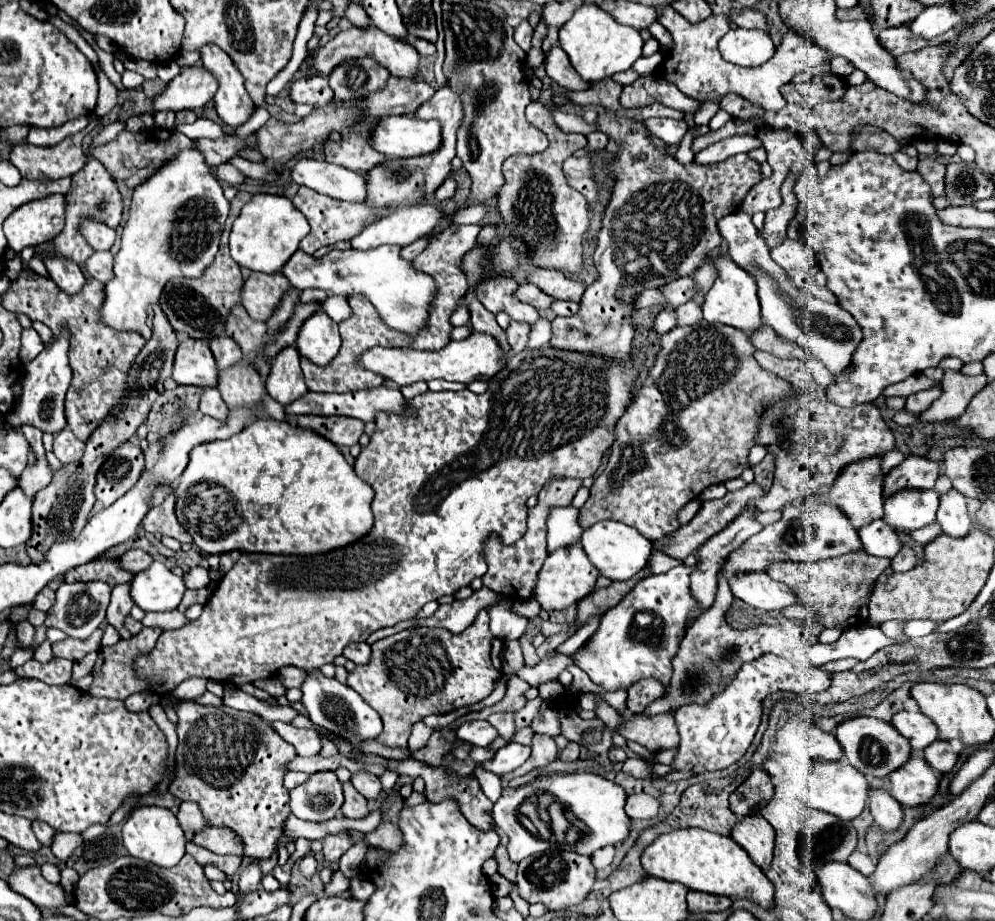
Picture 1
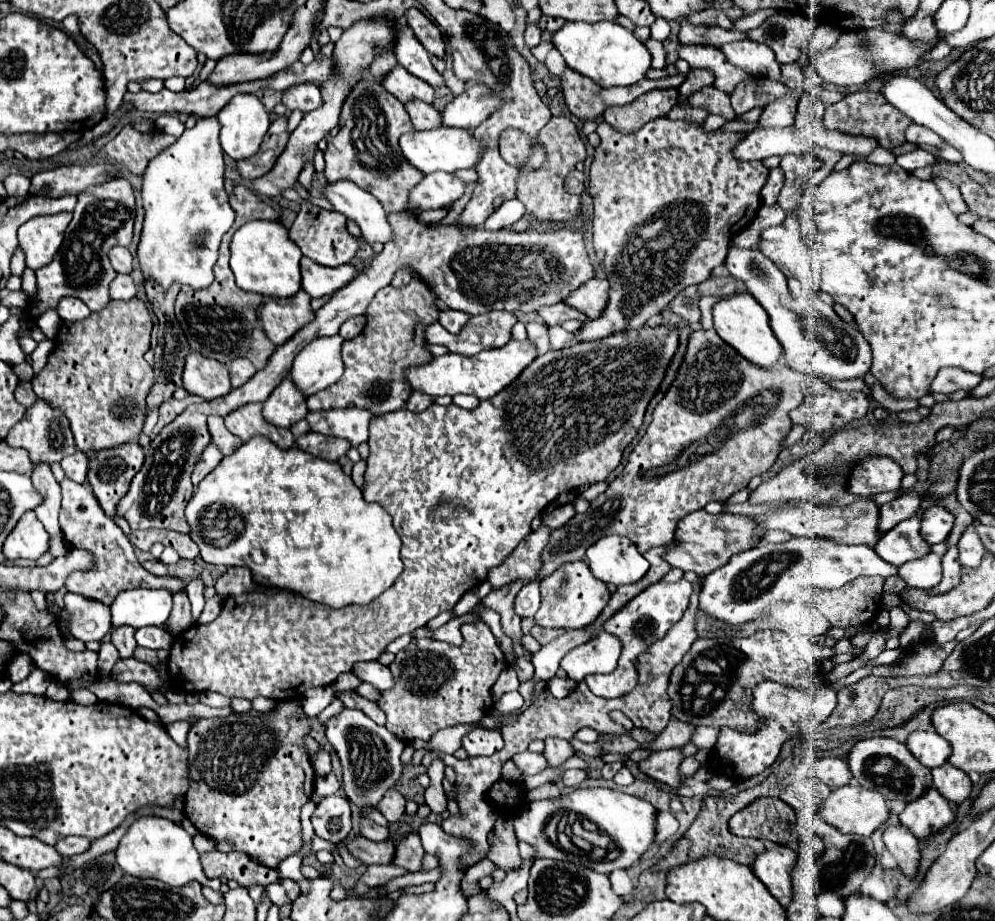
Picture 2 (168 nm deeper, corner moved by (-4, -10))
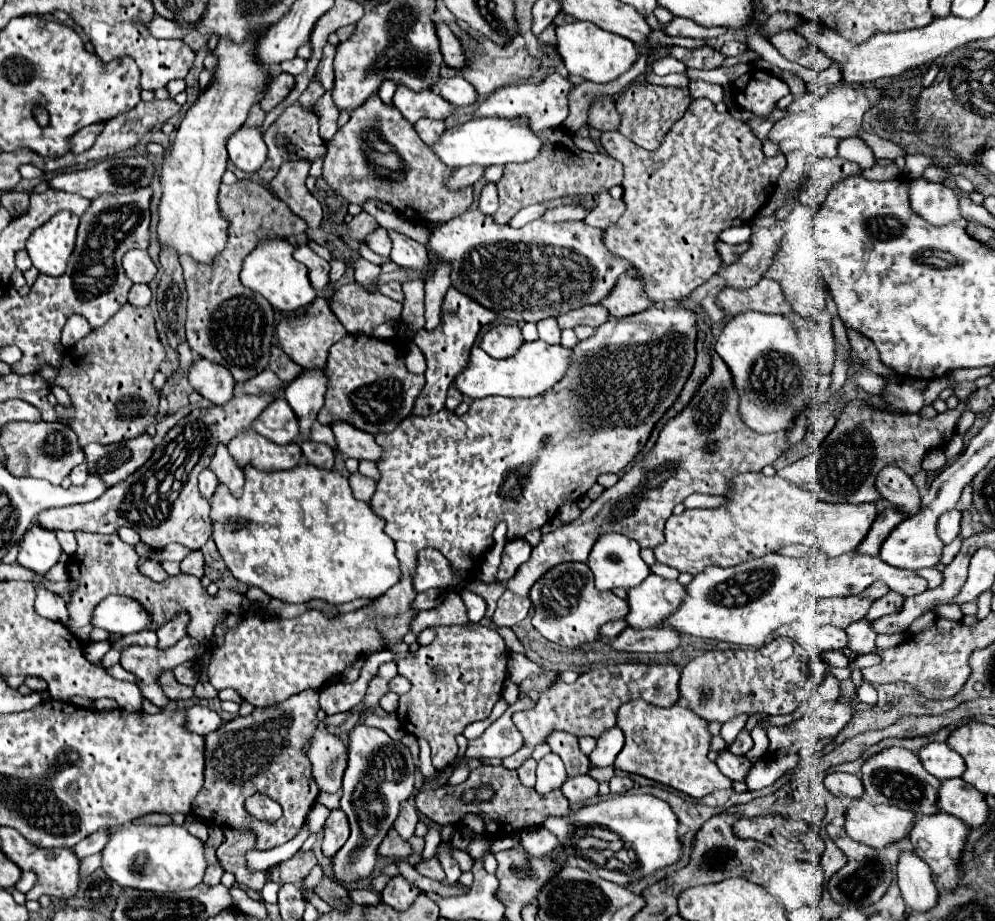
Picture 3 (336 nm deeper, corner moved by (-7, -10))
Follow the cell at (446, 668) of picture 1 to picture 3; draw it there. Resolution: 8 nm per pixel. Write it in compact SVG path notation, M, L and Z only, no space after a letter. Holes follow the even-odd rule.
M471 624L471 626L439 626L435 630L435 640L413 654L407 654L397 662L399 674L411 682L411 690L401 696L397 718L401 726L407 726L407 732L419 738L425 738L433 752L433 766L443 770L451 766L457 756L455 738L465 730L467 724L489 718L495 702L501 698L503 684L507 680L507 648L497 630Z

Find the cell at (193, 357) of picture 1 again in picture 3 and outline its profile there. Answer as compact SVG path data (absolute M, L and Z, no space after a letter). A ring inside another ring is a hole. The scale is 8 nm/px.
M205 358L193 362L189 370L189 382L203 398L207 398L211 404L217 406L227 404L235 392L235 382L231 372L225 366Z

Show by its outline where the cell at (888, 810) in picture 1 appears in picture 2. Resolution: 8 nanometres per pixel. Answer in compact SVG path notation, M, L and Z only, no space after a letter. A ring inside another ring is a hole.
M896 824L896 826L888 826L884 830L882 838L884 838L886 848L896 858L898 868L904 874L914 876L918 872L918 860L920 860L916 836L910 836L910 830L906 830L906 826Z

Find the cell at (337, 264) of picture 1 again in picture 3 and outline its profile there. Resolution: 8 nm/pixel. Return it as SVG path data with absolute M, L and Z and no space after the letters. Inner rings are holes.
M307 244L295 248L293 258L297 262L303 262L307 266L309 280L311 280L311 284L313 284L315 290L325 290L329 286L329 268L331 268L329 262L323 260L323 258L319 258Z

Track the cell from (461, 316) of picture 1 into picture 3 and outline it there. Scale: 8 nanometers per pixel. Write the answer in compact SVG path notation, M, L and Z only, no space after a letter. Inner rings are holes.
M451 286L447 290L445 300L443 300L443 306L441 306L441 326L435 332L419 330L417 336L415 336L415 344L425 354L425 360L427 360L427 370L425 370L427 384L421 390L419 398L415 400L415 406L413 406L413 414L415 416L435 414L435 412L439 412L445 406L447 390L453 384L455 376L461 372L461 368L467 366L471 346L475 344L475 338L477 338L479 330L483 326L491 324L495 318L497 318L495 312L487 310L485 306L481 306L473 298L469 298L467 294L459 292L457 288Z

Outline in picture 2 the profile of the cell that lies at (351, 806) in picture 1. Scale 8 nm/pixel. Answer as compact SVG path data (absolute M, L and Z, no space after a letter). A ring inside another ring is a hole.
M362 816L360 818L360 832L362 832L362 836L366 836L370 840L378 840L378 842L384 840L384 838L388 838L388 834L390 834L388 828L374 824L368 816Z

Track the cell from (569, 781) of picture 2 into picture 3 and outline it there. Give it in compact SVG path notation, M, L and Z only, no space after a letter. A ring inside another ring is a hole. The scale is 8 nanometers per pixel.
M585 774L585 776L569 778L569 780L563 784L561 792L563 792L563 796L569 800L569 804L587 804L587 802L591 802L595 796L599 796L599 784Z

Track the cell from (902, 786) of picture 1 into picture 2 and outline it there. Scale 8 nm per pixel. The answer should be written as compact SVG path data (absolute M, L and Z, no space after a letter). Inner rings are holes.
M930 786L924 794L906 804L904 812L900 814L900 822L916 838L922 838L954 822L954 814L950 810L948 800L934 786Z

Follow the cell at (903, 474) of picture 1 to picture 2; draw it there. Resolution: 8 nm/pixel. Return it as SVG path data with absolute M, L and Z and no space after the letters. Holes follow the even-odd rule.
M910 490L910 492L904 492L902 496L898 496L894 502L882 504L880 506L880 532L886 532L894 524L914 516L920 510L922 500L924 500L922 494Z

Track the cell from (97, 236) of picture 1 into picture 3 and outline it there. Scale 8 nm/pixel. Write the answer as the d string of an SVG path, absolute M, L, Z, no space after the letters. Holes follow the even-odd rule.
M145 250L127 252L123 256L123 268L127 278L135 284L149 284L157 274L157 266L153 264L151 256Z

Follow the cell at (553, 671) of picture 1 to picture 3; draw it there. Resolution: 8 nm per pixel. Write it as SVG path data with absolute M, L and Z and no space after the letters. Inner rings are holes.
M647 628L647 630L633 630L621 632L621 636L611 640L615 650L623 652L673 652L681 646L681 636L673 628Z

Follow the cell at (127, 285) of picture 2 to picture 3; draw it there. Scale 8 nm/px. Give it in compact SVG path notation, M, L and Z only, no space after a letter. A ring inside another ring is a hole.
M135 284L129 292L129 304L137 306L137 308L143 308L143 306L149 306L151 302L151 290L149 286L145 284Z

